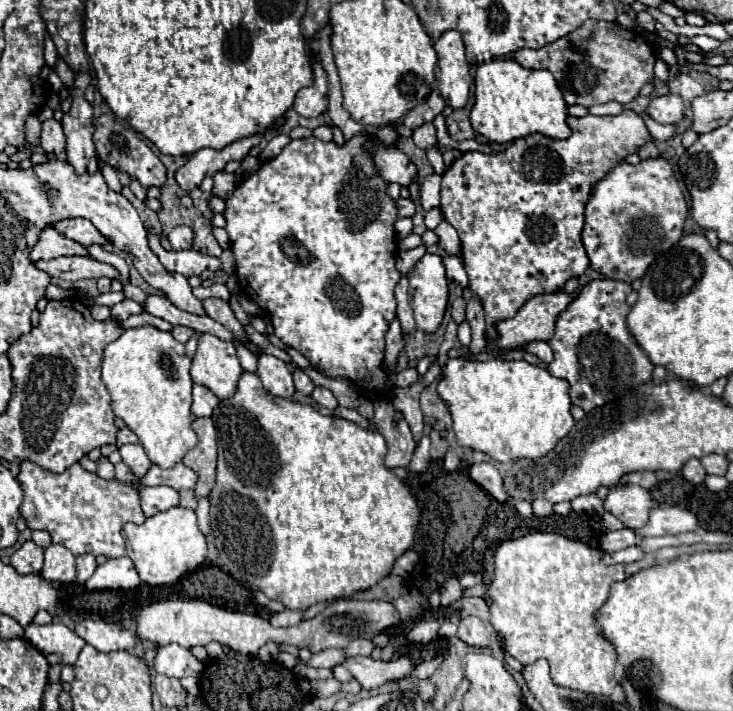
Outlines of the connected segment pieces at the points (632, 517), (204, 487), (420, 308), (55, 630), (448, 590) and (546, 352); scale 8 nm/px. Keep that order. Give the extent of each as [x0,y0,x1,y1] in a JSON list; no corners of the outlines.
[[605,486,655,528],[183,418,217,498],[409,254,447,334],[25,624,87,664],[441,578,463,606],[523,340,553,364]]

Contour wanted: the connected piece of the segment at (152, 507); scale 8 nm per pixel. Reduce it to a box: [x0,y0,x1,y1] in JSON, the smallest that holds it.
[139,486,179,516]

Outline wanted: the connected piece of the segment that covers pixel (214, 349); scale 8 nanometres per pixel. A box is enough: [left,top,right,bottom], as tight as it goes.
[191,334,243,400]

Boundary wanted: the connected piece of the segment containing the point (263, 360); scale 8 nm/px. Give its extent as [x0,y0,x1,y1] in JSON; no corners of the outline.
[257,354,295,398]

